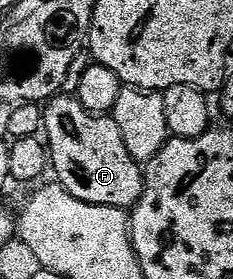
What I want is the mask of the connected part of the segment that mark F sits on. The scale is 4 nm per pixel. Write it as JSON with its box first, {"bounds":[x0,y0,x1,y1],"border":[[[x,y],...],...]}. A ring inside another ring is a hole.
{"bounds":[43,94,144,209],"border":[[[59,94],[43,108],[46,146],[50,167],[60,186],[78,201],[103,207],[131,209],[142,197],[144,172],[141,164],[130,157],[118,125],[108,115],[95,115],[86,110],[79,99]],[[48,131],[48,135],[47,135]]]}

